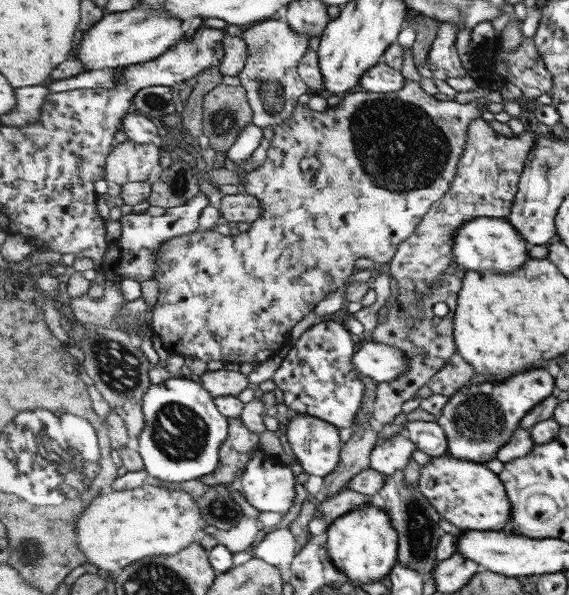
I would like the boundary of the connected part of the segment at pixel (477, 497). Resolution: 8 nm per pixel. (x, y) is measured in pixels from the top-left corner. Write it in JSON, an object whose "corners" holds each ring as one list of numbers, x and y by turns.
{"corners":[[448,454,431,457,429,463,421,466,419,487,443,518,461,530,504,531,505,526,511,523,512,503,505,484,499,474,492,472,484,463,462,460]]}

